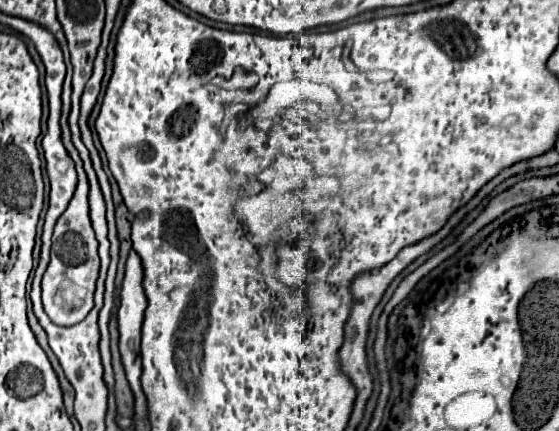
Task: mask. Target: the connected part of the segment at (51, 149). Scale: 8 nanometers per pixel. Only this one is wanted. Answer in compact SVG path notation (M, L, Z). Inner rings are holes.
M51 112L51 116L49 116L49 120L47 120L47 126L49 126L49 132L47 132L47 136L43 138L43 150L45 150L45 160L47 160L47 176L49 176L49 182L51 182L51 194L49 194L49 210L47 210L45 226L43 226L43 244L45 244L45 238L47 238L47 246L51 248L51 236L53 236L55 222L57 222L57 218L65 212L65 208L67 208L67 200L71 200L71 196L73 196L73 192L75 192L75 186L77 186L77 172L75 172L75 164L73 164L73 160L69 158L67 150L63 148L63 142L59 140L59 134L61 134L61 130L59 130L59 118L53 116L53 112Z

